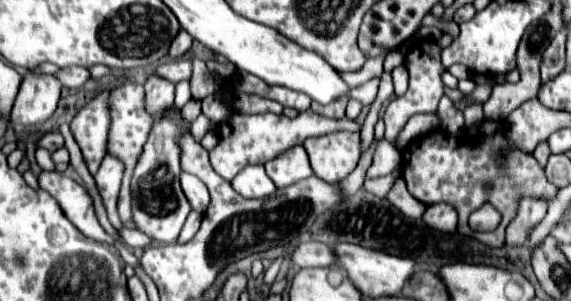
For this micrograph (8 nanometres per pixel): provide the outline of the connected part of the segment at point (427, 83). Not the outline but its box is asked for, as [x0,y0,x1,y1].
[385,39,445,145]

